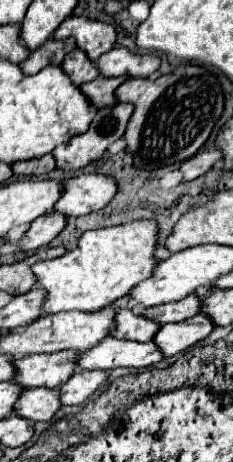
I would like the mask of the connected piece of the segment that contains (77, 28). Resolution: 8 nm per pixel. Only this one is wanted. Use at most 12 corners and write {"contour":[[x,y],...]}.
{"contour":[[69,16],[53,34],[73,36],[77,46],[99,60],[115,46],[113,24]]}

